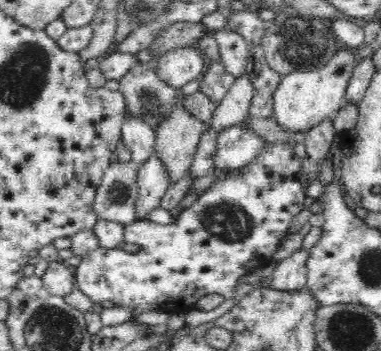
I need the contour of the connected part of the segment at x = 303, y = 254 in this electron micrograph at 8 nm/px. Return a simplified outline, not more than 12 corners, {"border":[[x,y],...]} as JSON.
{"border":[[297,250],[277,263],[269,288],[306,287],[310,252]]}

